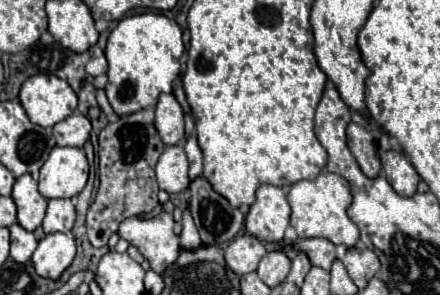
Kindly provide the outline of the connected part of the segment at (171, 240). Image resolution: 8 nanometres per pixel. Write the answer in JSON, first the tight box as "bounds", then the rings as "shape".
{"bounds":[119,212,181,274],"shape":[[[161,212],[151,220],[127,218],[119,226],[119,236],[133,244],[145,260],[149,260],[155,272],[163,274],[181,252],[179,236],[175,236],[173,224],[173,216],[167,212]]]}

